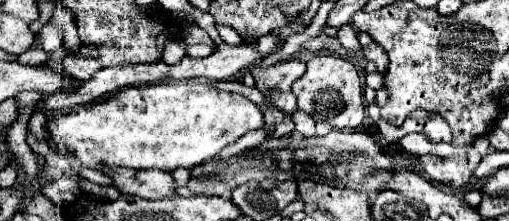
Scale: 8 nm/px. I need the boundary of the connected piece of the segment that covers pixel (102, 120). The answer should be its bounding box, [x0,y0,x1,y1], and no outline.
[47,79,264,171]

